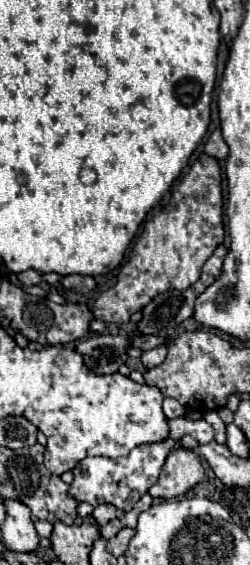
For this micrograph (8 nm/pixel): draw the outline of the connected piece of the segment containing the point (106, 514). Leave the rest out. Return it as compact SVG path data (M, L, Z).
M98 505L96 509L94 509L94 513L92 513L92 517L96 519L96 523L98 525L106 525L108 521L112 521L112 519L116 519L116 517L122 517L122 513L114 507L114 505Z

